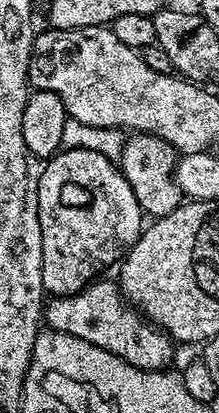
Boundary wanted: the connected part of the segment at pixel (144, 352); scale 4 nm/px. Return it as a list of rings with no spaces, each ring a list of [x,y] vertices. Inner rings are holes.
[[[93,281],[87,287],[82,288],[78,293],[73,295],[62,295],[52,297],[47,300],[44,308],[43,318],[47,326],[53,331],[65,331],[74,337],[82,337],[82,341],[90,341],[90,345],[98,345],[98,349],[106,349],[122,361],[134,365],[143,371],[162,371],[169,366],[172,359],[173,340],[168,338],[168,334],[161,331],[155,323],[149,323],[131,303],[125,299],[120,292],[119,286],[115,282],[100,283]]]

